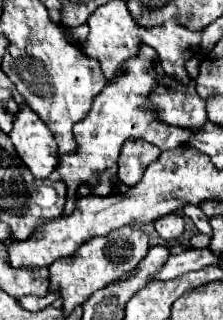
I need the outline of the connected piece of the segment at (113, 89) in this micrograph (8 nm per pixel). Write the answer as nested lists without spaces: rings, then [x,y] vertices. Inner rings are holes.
[[[141,43],[139,55],[127,59],[121,67],[119,77],[115,77],[115,81],[111,81],[103,89],[103,93],[99,93],[93,99],[93,107],[87,113],[87,117],[73,127],[75,139],[79,141],[79,149],[75,153],[69,153],[67,157],[61,157],[61,161],[57,165],[59,179],[65,181],[65,185],[69,187],[67,195],[71,199],[75,197],[75,189],[79,187],[79,181],[91,181],[91,177],[103,177],[103,185],[99,185],[99,195],[109,195],[107,193],[107,177],[111,177],[111,173],[117,173],[117,157],[121,153],[123,141],[127,141],[127,139],[141,137],[141,139],[157,145],[161,151],[177,149],[191,141],[193,133],[189,127],[165,125],[149,109],[151,93],[159,85],[159,79],[163,77],[161,73],[163,73],[163,67],[159,65],[159,57],[157,57],[155,49]]]

